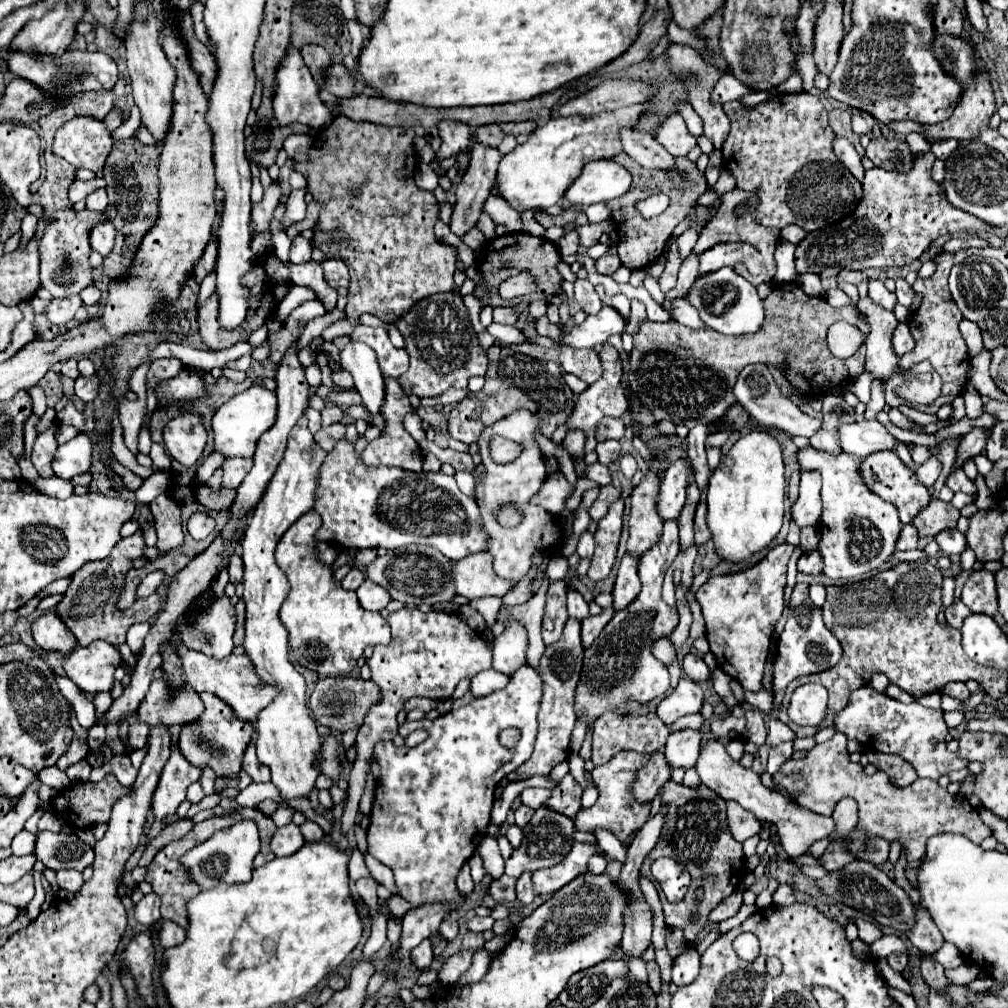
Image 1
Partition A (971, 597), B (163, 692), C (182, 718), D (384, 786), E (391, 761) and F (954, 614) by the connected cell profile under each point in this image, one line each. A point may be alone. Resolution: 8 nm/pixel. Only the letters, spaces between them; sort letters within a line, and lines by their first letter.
A
B C
D E
F

